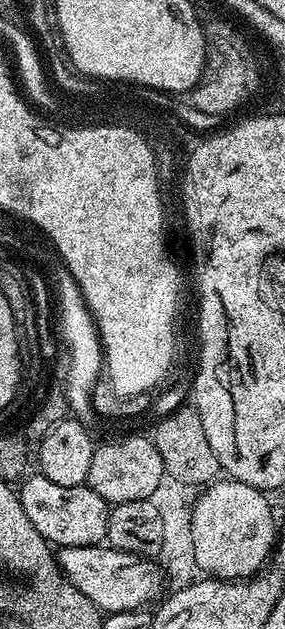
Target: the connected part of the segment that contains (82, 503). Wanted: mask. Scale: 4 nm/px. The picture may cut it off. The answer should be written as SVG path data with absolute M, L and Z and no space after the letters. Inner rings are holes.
M32 473L19 484L18 494L26 517L30 517L30 525L34 525L34 529L38 529L38 533L42 533L42 537L51 543L53 548L94 547L107 540L110 505L98 493L94 493L91 487L87 485L78 487L54 485L54 481L50 481L46 476Z

